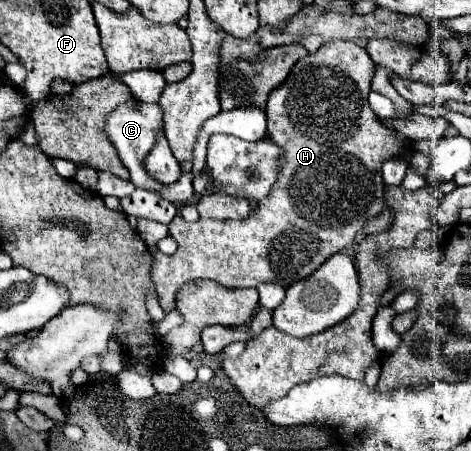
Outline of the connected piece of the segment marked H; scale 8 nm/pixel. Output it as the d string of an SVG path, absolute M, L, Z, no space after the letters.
M332 40L328 44L322 44L314 54L308 54L304 58L300 58L292 72L288 74L288 78L284 80L282 86L278 86L270 98L268 98L268 104L266 104L266 116L268 116L268 138L272 138L272 142L276 146L282 148L284 152L284 164L280 166L280 174L272 186L272 190L268 192L268 196L264 200L260 200L254 210L250 212L248 218L244 220L204 220L200 218L198 222L186 222L180 214L174 216L174 220L168 224L170 228L170 236L178 242L178 250L174 256L164 256L162 252L156 252L154 254L154 282L158 286L158 294L160 294L160 302L162 302L162 308L164 312L170 312L174 310L174 296L176 292L180 290L182 284L186 284L188 280L198 280L198 278L210 278L214 280L216 284L224 286L224 288L256 288L258 284L262 282L274 282L274 284L282 284L282 286L290 286L306 276L310 276L318 266L322 266L332 254L338 254L342 252L344 248L348 248L350 244L356 242L356 234L360 234L362 226L366 224L368 218L380 214L380 210L384 208L384 184L382 184L382 164L390 158L396 158L396 156L408 156L408 154L414 154L414 142L396 134L394 130L390 130L388 126L382 124L382 120L370 110L368 106L368 94L370 94L370 82L372 82L372 76L374 76L374 62L372 58L368 56L368 52L354 44L354 42L348 42L348 40Z

